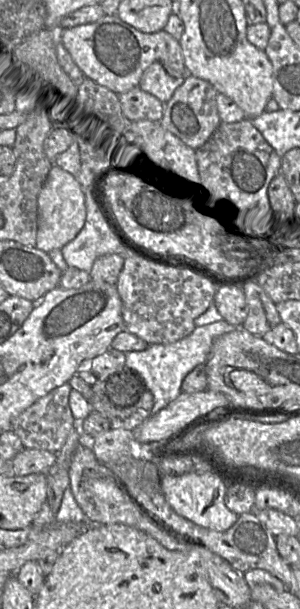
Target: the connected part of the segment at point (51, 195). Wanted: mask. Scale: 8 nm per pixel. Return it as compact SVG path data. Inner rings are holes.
M52 162L51 169L37 198L37 234L35 248L45 253L60 250L72 241L86 219L85 195L78 181Z

